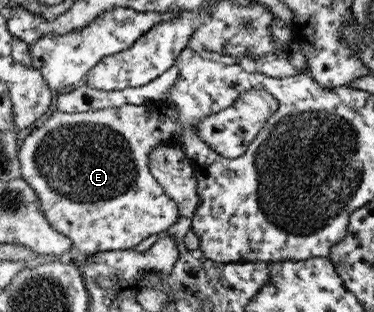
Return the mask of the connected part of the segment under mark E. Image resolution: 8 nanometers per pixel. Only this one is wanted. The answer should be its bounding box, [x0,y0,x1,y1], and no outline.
[18,102,179,254]

